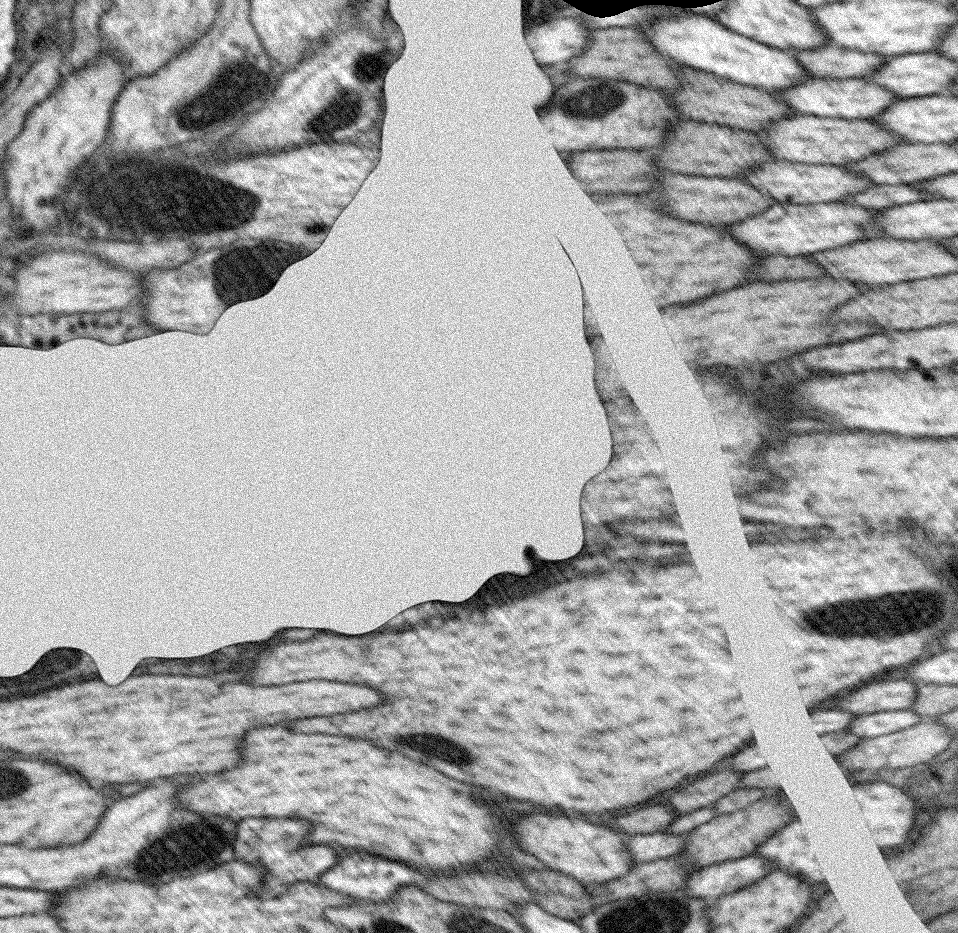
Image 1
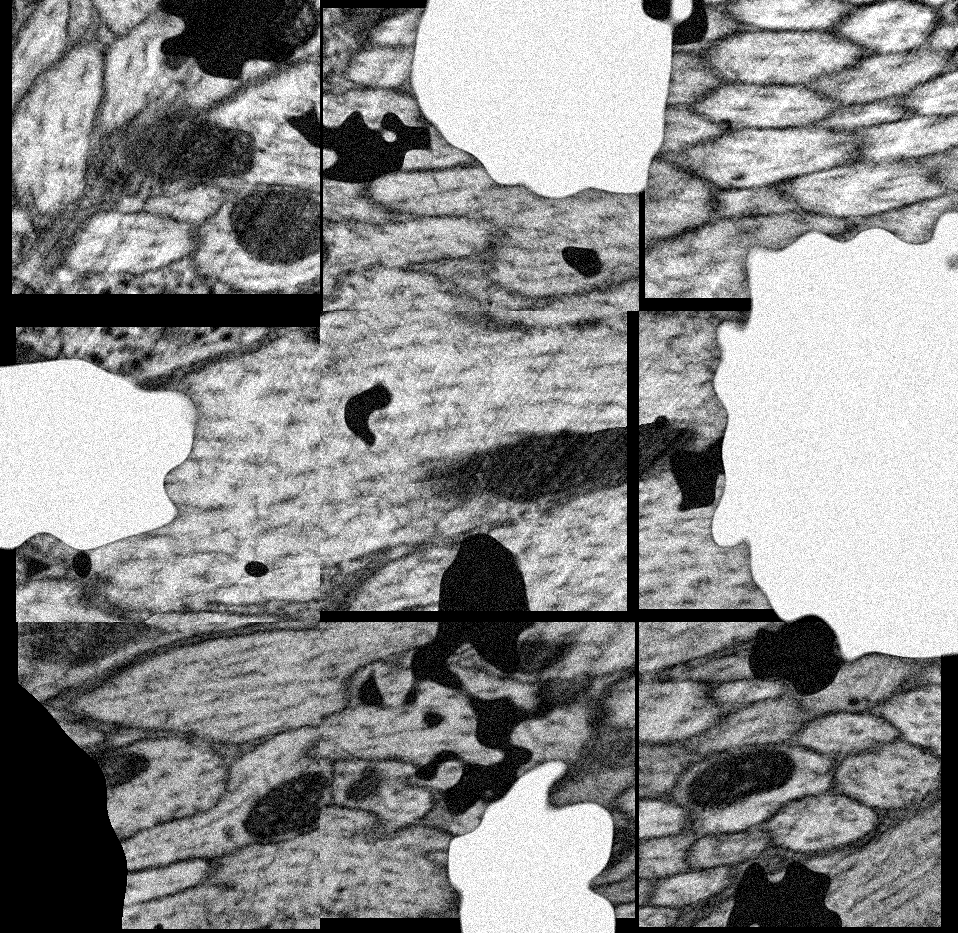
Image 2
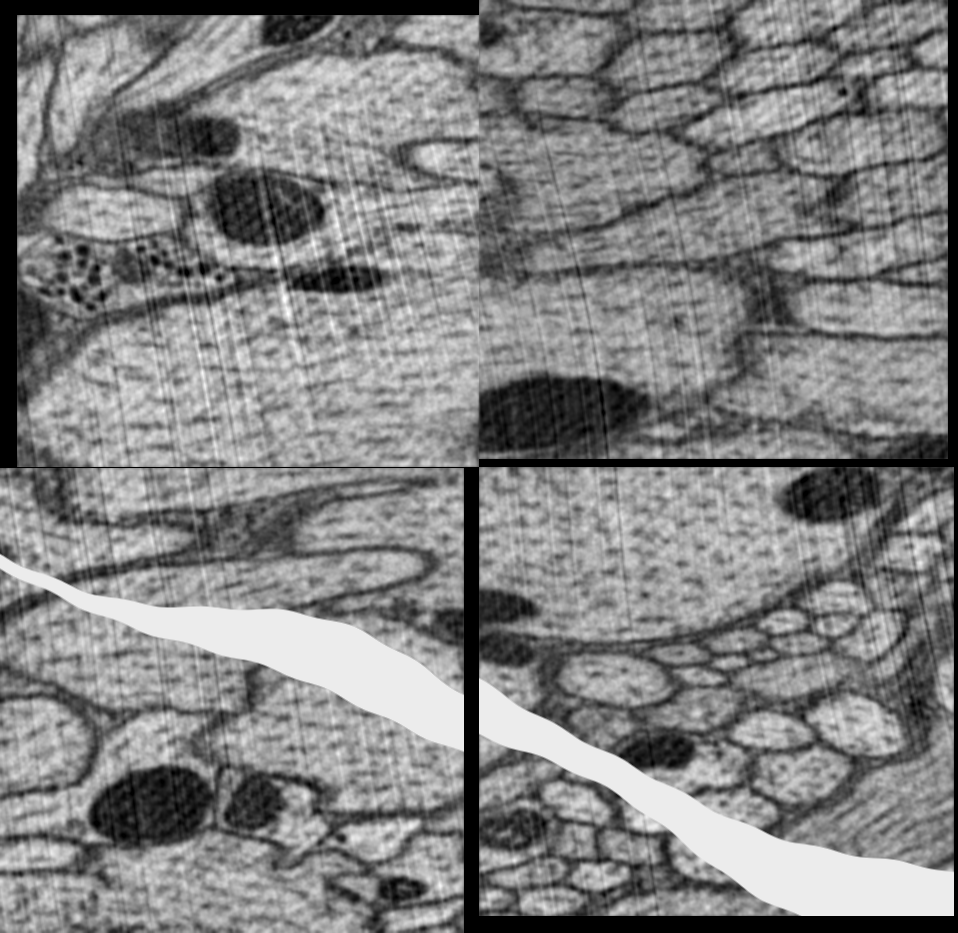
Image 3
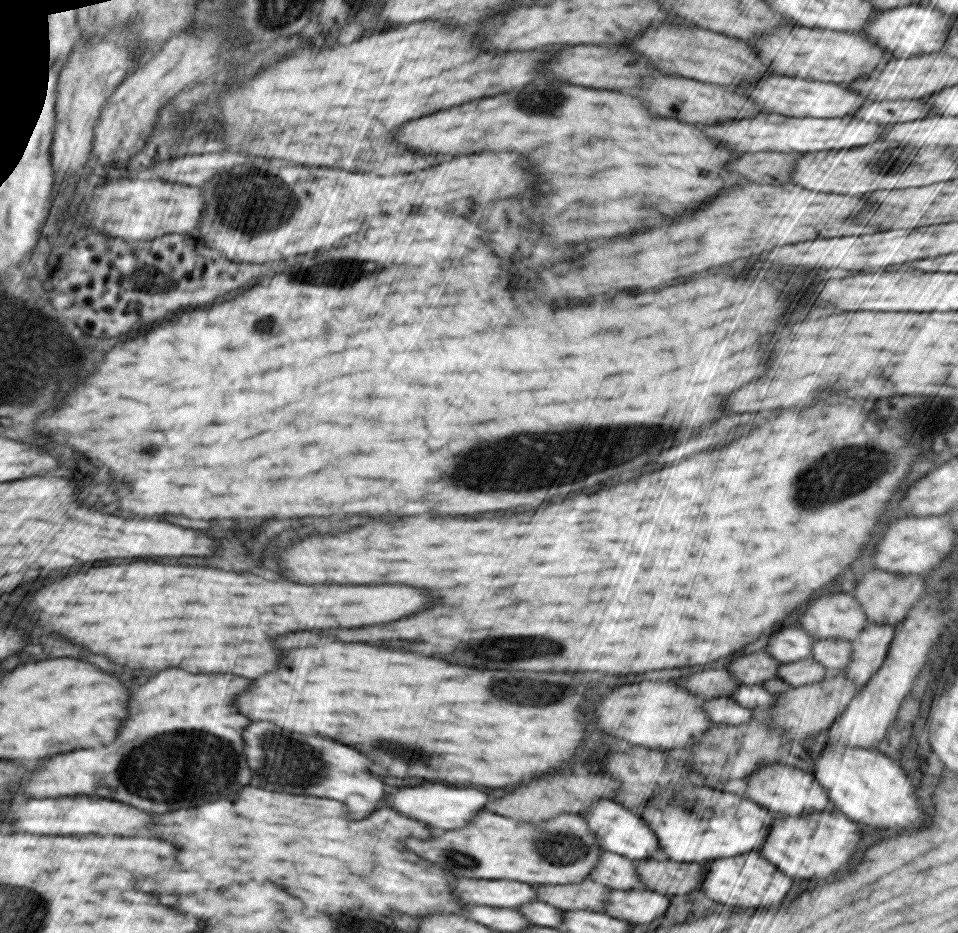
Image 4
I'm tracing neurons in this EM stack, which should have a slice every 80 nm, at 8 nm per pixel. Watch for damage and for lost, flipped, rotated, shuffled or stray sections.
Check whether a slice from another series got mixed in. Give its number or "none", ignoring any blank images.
none

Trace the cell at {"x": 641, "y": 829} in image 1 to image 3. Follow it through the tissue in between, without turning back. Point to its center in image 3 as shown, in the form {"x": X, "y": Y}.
{"x": 675, "y": 655}

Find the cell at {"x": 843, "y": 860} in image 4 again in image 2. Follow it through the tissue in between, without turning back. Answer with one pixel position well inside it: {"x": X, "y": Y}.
{"x": 900, "y": 774}

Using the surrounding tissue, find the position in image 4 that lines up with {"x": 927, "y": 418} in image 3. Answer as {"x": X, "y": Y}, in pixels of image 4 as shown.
{"x": 928, "y": 378}

